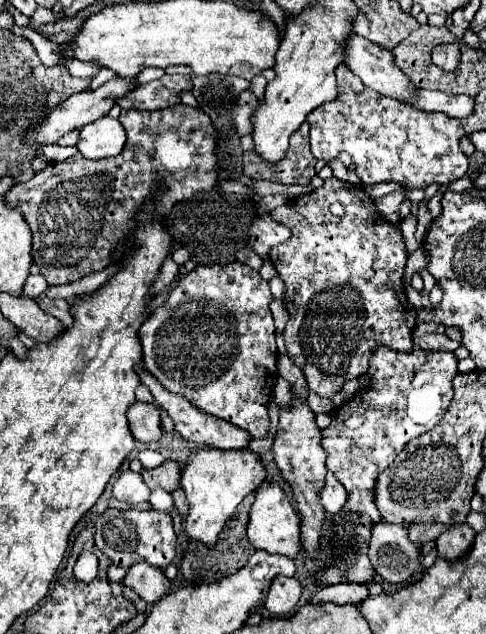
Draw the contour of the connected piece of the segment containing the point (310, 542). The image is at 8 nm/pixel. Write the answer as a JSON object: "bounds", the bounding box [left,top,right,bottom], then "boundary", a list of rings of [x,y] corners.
{"bounds":[273,397,325,555],"boundary":[[[293,397],[293,409],[291,411],[279,411],[279,427],[273,443],[273,455],[275,463],[281,469],[285,481],[293,485],[295,497],[299,501],[299,513],[301,513],[301,539],[309,555],[315,555],[319,549],[319,529],[323,525],[323,507],[319,503],[319,489],[323,487],[325,479],[325,451],[321,449],[321,431],[315,425],[315,413],[309,409],[307,401],[301,401],[299,397]]]}

